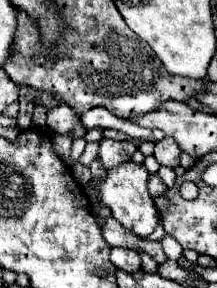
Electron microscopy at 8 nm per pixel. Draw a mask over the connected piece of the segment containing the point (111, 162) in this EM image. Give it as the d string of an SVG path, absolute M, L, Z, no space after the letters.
M102 140L100 142L100 160L104 164L104 168L114 168L122 162L128 162L132 158L132 154L136 152L136 144L130 140L118 142L118 140Z

